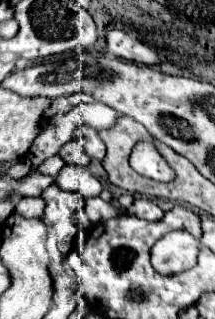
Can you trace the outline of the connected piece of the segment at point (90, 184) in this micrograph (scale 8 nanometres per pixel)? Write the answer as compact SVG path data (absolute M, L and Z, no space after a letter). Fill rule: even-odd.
M65 165L59 175L55 177L57 185L63 191L75 191L81 193L85 199L91 199L93 195L99 197L99 193L103 191L103 185L99 183L99 179L95 179L87 167L75 167L75 165Z

